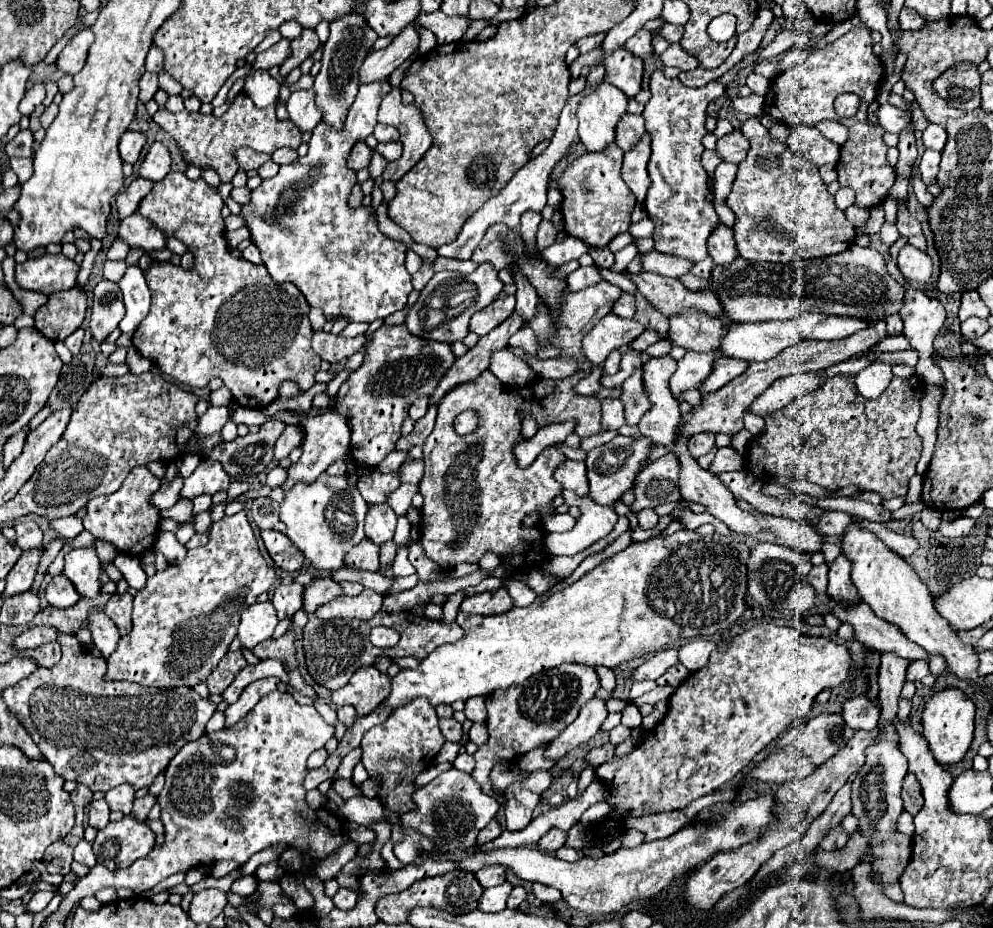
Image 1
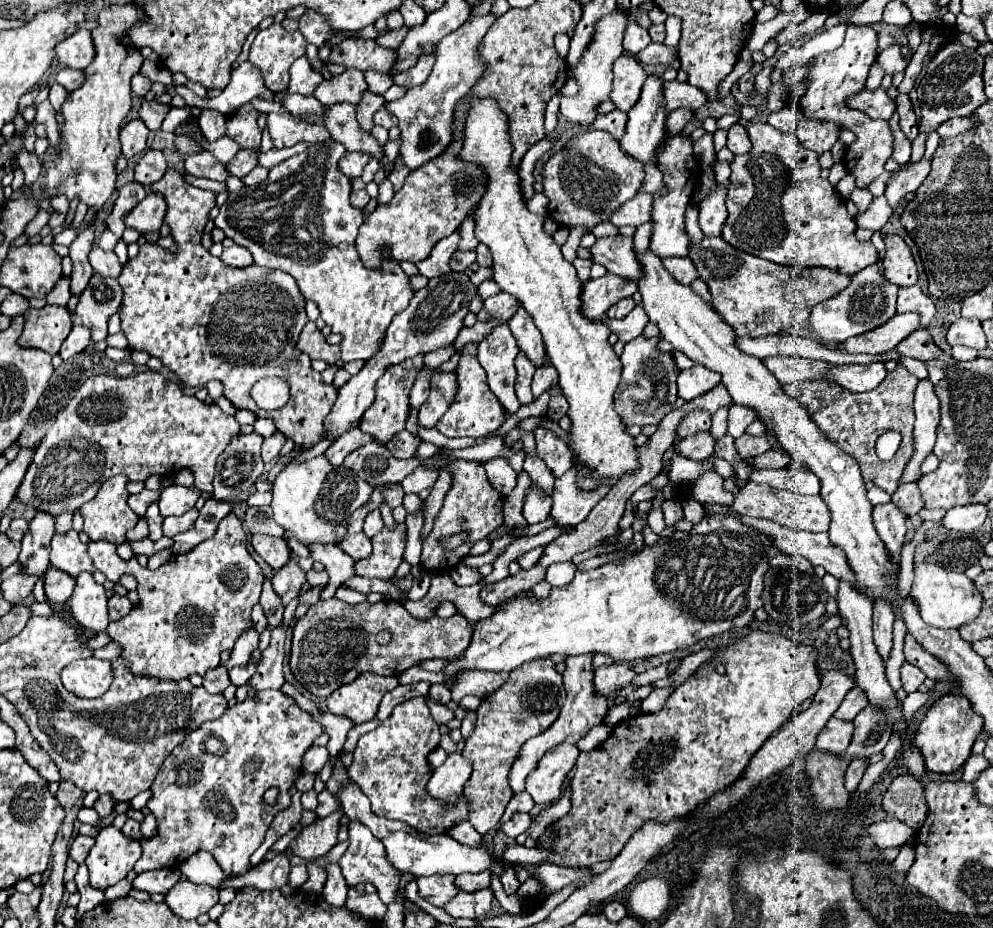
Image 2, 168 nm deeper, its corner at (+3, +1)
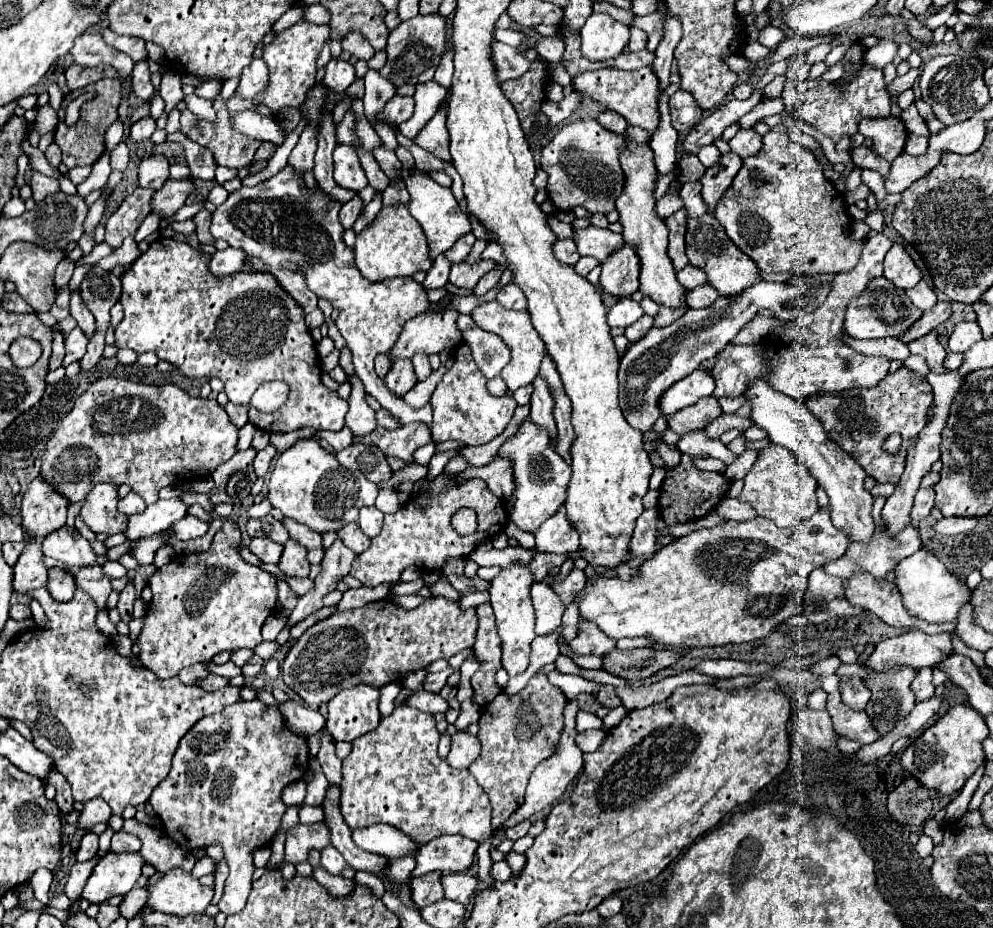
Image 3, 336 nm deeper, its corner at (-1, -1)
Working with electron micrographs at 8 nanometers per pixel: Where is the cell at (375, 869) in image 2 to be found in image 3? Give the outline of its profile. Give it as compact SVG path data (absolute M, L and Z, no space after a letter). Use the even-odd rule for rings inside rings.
M395 706L379 726L353 740L351 754L343 760L341 814L349 828L391 824L423 845L443 834L461 834L475 842L493 836L491 804L485 790L469 770L449 768L439 758L439 732L431 714L409 706Z

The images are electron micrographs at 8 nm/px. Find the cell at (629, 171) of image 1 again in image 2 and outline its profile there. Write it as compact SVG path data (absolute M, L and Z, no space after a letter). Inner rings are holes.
M649 76L647 82L643 84L643 92L641 92L637 104L627 112L629 114L629 122L627 122L627 132L621 138L621 150L627 156L631 156L631 158L635 158L635 160L639 160L643 164L645 178L641 182L639 192L653 194L653 192L663 188L663 176L661 176L661 172L657 170L657 166L653 162L653 152L655 152L657 144L661 142L661 136L665 134L665 110L661 108L663 102L665 100L663 100L663 92L661 92L661 80L655 78L655 76Z

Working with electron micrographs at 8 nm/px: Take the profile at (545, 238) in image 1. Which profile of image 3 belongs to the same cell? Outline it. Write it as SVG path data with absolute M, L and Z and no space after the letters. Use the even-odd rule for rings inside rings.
M555 216L547 218L547 222L549 222L549 228L553 230L553 234L555 234L557 238L571 238L571 236L573 236L571 224L563 224L563 222L561 222L561 220L557 220Z

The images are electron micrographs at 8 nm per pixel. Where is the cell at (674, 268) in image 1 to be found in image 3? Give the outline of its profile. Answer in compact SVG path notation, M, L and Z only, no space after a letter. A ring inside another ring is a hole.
M689 264L681 272L677 272L677 280L687 290L693 290L693 288L697 288L697 286L701 286L701 284L707 282L707 274L701 268L695 268L695 266Z

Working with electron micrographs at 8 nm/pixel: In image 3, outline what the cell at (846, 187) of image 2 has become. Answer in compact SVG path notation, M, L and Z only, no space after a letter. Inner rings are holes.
M864 169L861 172L861 179L873 191L876 200L883 200L887 196L884 188L884 178L878 172Z

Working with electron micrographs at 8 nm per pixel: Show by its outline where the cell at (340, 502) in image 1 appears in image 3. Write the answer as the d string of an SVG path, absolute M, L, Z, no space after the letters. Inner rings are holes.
M317 438L297 440L289 450L277 456L267 488L267 498L271 500L273 508L281 510L289 518L295 518L297 522L311 526L317 532L335 532L345 522L355 522L359 508L373 504L379 492L377 484L341 466L333 454L319 446Z

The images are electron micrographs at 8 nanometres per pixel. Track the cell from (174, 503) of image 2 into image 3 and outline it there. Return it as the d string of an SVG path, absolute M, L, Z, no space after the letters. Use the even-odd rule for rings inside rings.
M179 498L157 500L155 504L147 506L143 514L129 516L123 534L127 540L145 538L145 534L157 534L165 528L171 528L171 524L179 522L185 514L187 514L187 506Z

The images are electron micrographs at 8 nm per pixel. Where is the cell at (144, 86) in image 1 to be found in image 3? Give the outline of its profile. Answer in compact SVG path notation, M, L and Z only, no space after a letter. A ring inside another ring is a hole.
M139 60L135 62L133 66L133 92L147 100L151 94L153 94L153 86L151 86L151 78L149 78L149 66L147 66L147 60Z

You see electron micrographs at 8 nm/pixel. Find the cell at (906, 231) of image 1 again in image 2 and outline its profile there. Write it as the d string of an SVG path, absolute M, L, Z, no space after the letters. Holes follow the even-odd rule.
M921 160L919 164L909 166L909 168L897 172L897 174L889 180L887 190L885 190L885 198L887 198L889 206L895 210L897 204L905 198L905 194L915 192L915 190L921 186L921 182L925 180L925 176L929 174L929 170L931 170L931 164L929 164L927 160Z

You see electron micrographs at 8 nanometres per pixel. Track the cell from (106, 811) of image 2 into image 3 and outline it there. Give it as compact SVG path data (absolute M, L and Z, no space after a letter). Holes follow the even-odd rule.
M93 798L93 800L85 802L81 816L79 816L79 822L77 822L77 828L91 830L97 822L109 822L109 818L111 818L109 804L101 798Z

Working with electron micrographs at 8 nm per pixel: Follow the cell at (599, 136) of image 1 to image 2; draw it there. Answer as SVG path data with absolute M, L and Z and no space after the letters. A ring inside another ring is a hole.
M613 10L609 16L603 16L599 22L597 22L597 28L595 28L595 38L593 38L593 44L589 44L587 52L581 56L579 64L569 70L571 78L579 84L579 92L571 98L561 98L561 106L559 106L559 112L573 124L579 124L583 126L585 130L589 130L597 118L597 108L601 102L609 100L611 96L611 82L613 82L613 72L611 72L611 66L613 66L613 60L617 60L621 54L623 54L623 48L621 48L621 36L625 32L625 14Z

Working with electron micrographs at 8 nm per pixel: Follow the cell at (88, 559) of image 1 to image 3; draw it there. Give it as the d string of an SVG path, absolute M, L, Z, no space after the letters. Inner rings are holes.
M61 526L59 530L47 534L43 538L43 554L65 562L71 570L93 566L97 560L91 544L71 526Z

